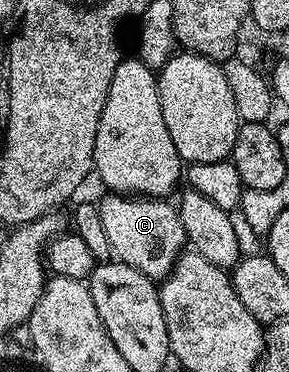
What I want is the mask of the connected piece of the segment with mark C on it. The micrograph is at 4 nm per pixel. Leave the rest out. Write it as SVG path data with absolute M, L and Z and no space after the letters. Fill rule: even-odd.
M105 193L97 203L99 213L103 217L103 230L107 232L107 241L111 241L114 256L120 262L131 265L131 269L139 269L139 273L154 281L169 276L177 259L187 247L183 221L179 217L177 207L169 202L165 197L150 199Z

